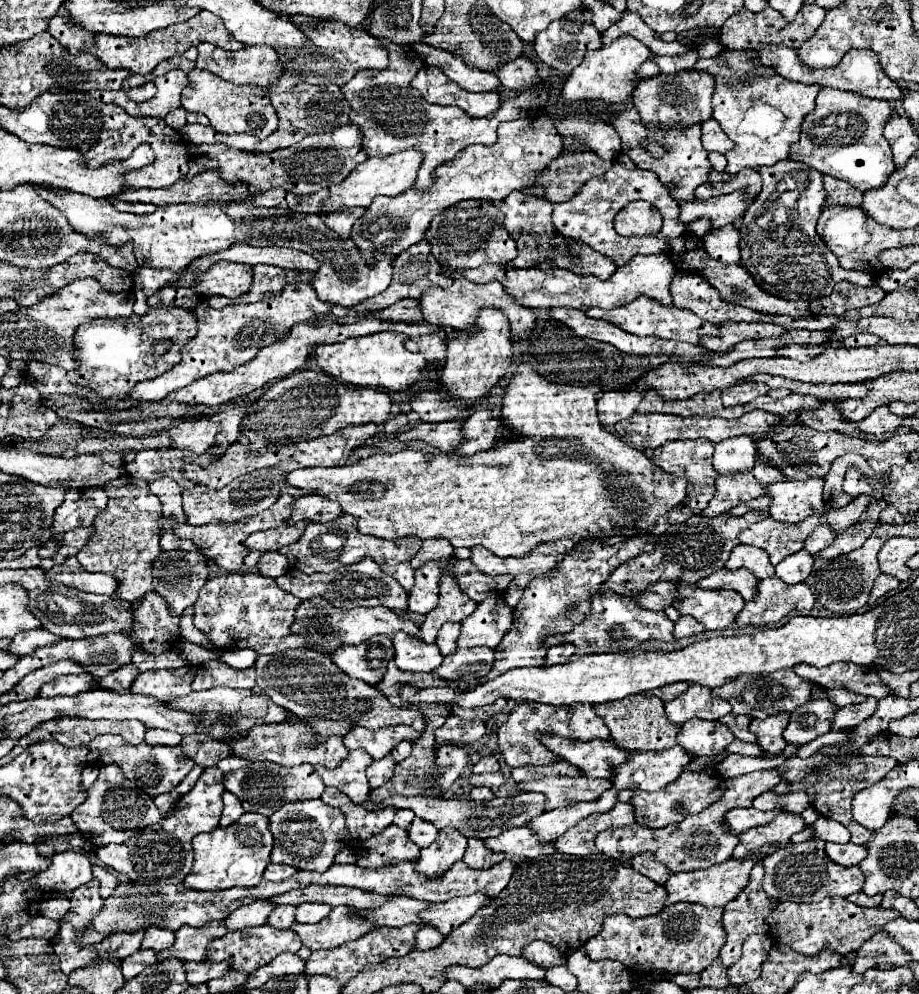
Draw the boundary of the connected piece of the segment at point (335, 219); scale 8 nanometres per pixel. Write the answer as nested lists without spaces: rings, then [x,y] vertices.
[[[345,209],[341,213],[327,213],[323,215],[323,221],[329,229],[333,229],[339,237],[349,237],[353,223],[365,213],[365,209]]]

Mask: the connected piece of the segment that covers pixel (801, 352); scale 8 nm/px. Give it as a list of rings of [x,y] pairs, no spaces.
[[[793,344],[777,350],[779,356],[789,357],[801,362],[811,360],[822,354],[826,349],[825,345],[801,345]]]

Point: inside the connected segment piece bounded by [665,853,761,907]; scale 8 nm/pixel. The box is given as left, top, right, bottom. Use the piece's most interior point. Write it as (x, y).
(715, 886)

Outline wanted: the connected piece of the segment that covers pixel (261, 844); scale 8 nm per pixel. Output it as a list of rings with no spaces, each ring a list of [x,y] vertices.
[[[245,813],[235,825],[217,827],[211,833],[201,833],[191,843],[195,861],[183,885],[189,885],[197,891],[221,891],[231,887],[253,887],[261,881],[263,871],[269,865],[273,835],[269,831],[269,817],[259,813]]]

